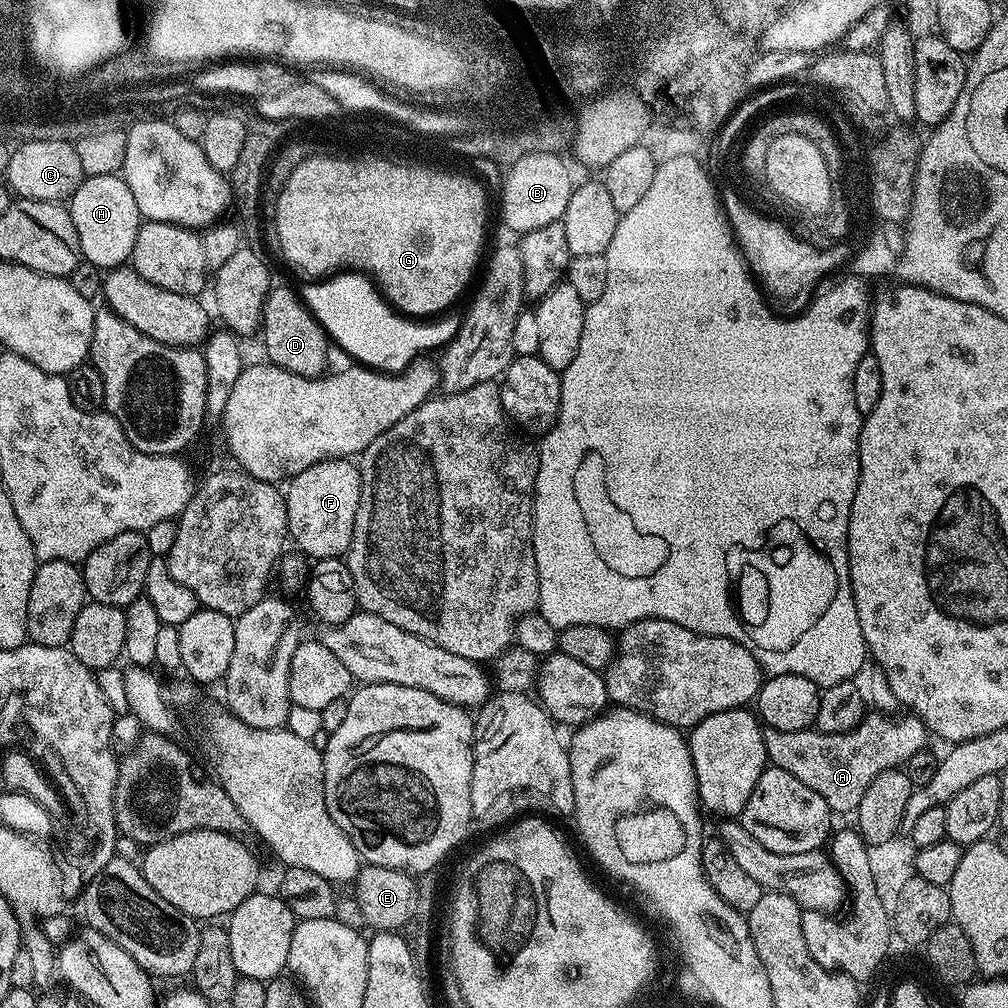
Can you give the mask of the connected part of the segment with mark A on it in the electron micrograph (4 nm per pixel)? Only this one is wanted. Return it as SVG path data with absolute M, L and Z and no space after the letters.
M868 714L850 732L783 732L765 727L769 765L786 770L786 774L794 774L794 778L810 786L810 790L818 790L833 814L855 813L862 794L878 774L887 768L906 765L912 755L926 748L930 733L924 723L911 714L905 717L905 720L898 720L887 715Z

